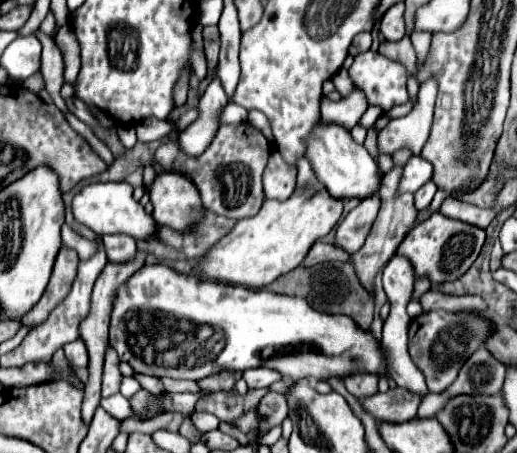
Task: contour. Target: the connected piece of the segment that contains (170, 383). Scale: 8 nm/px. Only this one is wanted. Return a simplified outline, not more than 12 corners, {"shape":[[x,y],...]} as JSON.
{"shape":[[161,377],[165,391],[171,393],[197,393],[195,381],[175,381]]}

